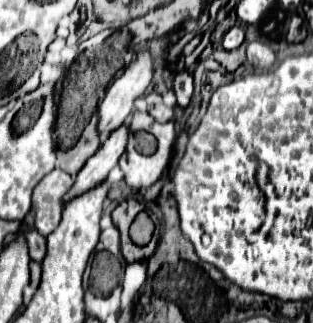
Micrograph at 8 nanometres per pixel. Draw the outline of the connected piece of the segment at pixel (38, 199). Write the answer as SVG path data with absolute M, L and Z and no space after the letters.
M55 168L51 174L39 182L39 186L33 190L33 206L35 206L35 228L39 234L49 236L61 222L63 214L63 196L73 186L73 178Z

